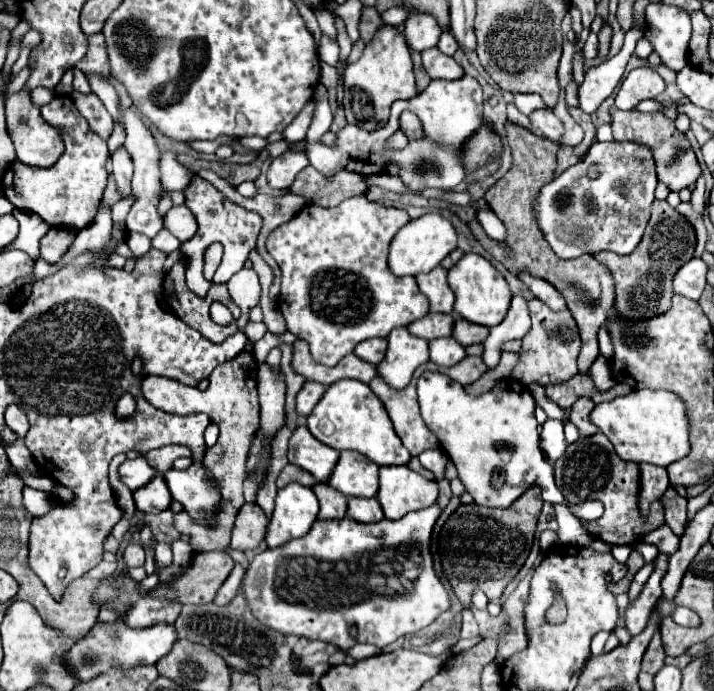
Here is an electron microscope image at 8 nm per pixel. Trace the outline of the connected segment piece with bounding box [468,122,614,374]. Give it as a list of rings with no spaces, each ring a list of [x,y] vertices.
[[[506,122],[506,140],[512,150],[512,168],[486,192],[484,200],[488,202],[490,210],[506,226],[504,242],[506,242],[508,250],[502,248],[498,240],[488,238],[476,218],[472,218],[468,222],[468,226],[474,234],[474,238],[482,244],[482,248],[488,254],[492,254],[498,262],[502,262],[510,274],[518,276],[520,272],[526,270],[530,276],[550,282],[564,296],[568,310],[572,312],[572,316],[578,324],[578,330],[580,330],[582,350],[578,356],[578,368],[580,368],[580,374],[586,374],[588,368],[592,366],[592,360],[596,360],[596,356],[600,354],[598,352],[598,330],[600,330],[600,326],[606,324],[608,316],[612,314],[614,278],[612,278],[610,270],[606,276],[606,266],[602,262],[598,262],[592,254],[584,254],[582,260],[558,258],[552,252],[552,248],[548,248],[548,242],[544,240],[544,236],[540,236],[540,230],[536,228],[536,220],[532,216],[532,200],[534,200],[536,192],[540,192],[540,188],[554,178],[558,146],[542,136],[532,134],[528,128],[522,128],[512,122]]]

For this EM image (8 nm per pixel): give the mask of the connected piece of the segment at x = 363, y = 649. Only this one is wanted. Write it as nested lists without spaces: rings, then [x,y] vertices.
[[[354,644],[354,648],[348,650],[346,654],[350,654],[354,660],[362,660],[362,658],[370,658],[370,656],[376,656],[382,652],[384,652],[382,648],[372,646],[372,644]]]

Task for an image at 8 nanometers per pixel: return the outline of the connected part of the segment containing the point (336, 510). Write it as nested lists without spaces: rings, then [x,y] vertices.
[[[316,484],[312,490],[320,502],[320,514],[318,514],[320,520],[340,520],[346,516],[348,510],[346,496],[340,496],[340,492],[336,492],[328,484]]]

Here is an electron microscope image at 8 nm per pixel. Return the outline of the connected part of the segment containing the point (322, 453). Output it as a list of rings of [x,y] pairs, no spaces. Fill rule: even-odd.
[[[298,426],[290,438],[288,460],[308,470],[318,482],[328,482],[332,470],[340,458],[340,452],[318,442],[306,426]]]

